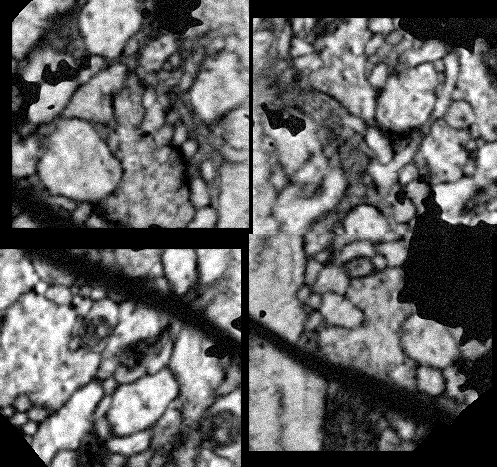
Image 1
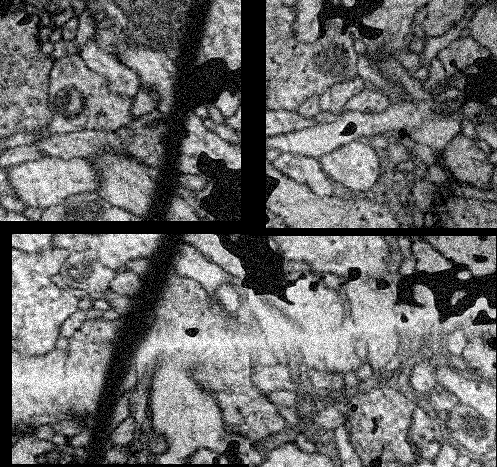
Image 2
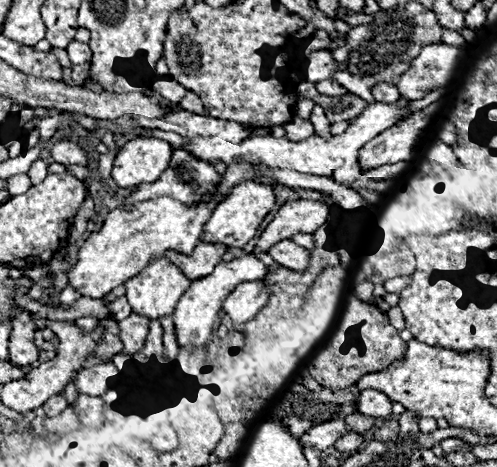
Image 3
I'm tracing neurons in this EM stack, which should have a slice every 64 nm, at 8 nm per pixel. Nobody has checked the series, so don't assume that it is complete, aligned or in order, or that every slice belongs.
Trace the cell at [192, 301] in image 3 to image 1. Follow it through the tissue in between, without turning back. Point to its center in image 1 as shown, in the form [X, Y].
[213, 94]

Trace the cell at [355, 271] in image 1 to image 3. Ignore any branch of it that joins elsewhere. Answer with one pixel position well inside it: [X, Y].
[192, 103]

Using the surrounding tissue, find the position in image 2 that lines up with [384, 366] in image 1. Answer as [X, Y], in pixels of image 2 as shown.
[235, 27]

